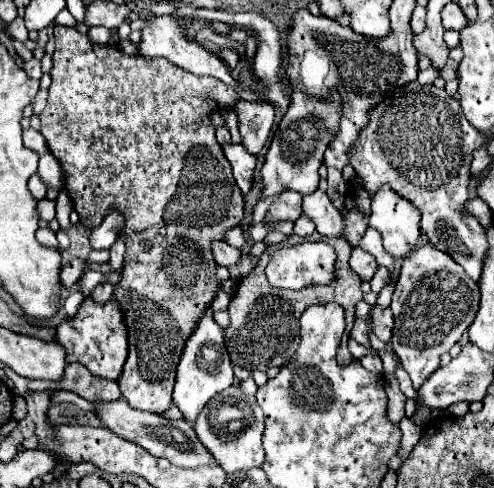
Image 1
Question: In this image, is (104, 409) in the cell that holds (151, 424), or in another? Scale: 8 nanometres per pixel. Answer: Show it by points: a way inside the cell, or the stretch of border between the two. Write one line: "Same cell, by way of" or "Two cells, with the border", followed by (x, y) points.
Same cell, by way of (129, 415)

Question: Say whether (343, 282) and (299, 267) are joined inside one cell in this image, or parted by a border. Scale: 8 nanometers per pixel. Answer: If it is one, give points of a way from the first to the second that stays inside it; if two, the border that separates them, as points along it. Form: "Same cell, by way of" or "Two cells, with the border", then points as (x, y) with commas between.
Two cells, with the border (281, 288), (287, 290), (300, 290), (304, 287), (309, 287), (310, 285), (328, 285), (328, 283), (331, 283), (336, 272), (336, 251)

